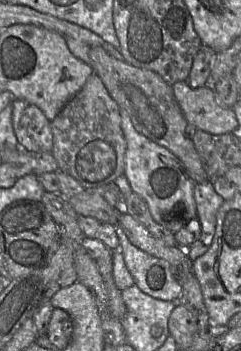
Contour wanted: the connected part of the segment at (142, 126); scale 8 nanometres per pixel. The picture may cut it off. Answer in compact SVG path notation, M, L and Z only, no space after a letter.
M101 46L89 48L91 66L110 96L124 109L135 130L172 152L184 165L195 183L208 181L208 176L192 139L186 133L188 121L174 96L172 86L154 71L135 67L111 56Z

